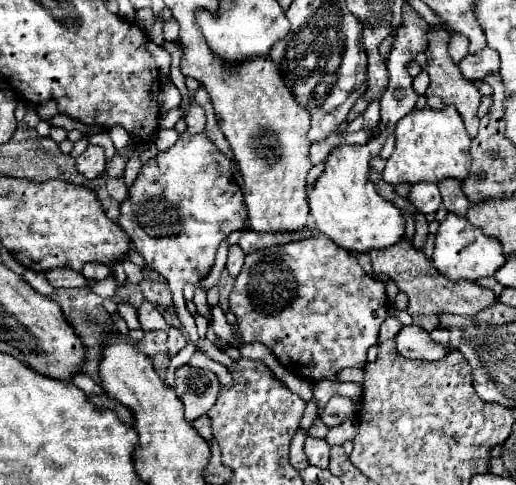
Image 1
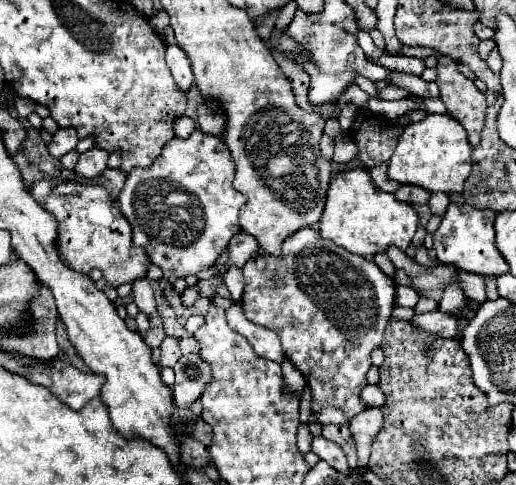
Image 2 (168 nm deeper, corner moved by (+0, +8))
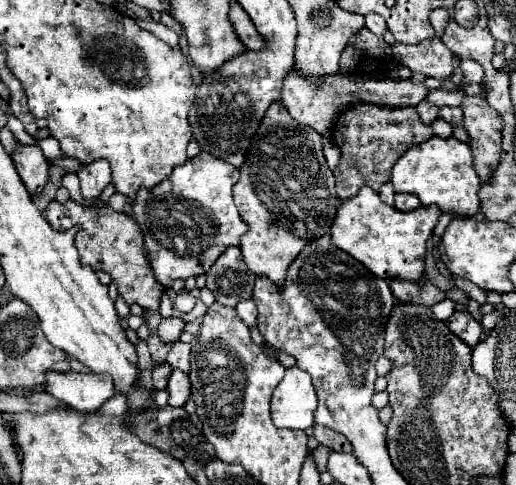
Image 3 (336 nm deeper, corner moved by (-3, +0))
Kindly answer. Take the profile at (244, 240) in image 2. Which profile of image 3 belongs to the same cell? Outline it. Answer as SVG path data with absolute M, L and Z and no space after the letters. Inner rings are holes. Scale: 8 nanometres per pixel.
M227 248L205 276L207 288L223 306L235 308L241 300L249 300L253 294L255 274L243 262L239 248Z

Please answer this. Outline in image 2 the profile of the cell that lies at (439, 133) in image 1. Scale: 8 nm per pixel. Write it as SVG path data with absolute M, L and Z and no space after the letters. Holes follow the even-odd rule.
M426 114L424 120L408 124L400 134L396 150L388 162L388 176L400 184L416 184L430 192L462 192L462 184L472 168L470 152L472 146L468 142L466 130L456 118L452 118L450 114Z

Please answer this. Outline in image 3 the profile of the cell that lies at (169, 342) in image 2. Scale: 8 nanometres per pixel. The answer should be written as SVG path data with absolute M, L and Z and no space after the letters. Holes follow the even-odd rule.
M161 364L153 370L153 390L163 390L167 386L167 376L171 374L171 366L169 364Z

